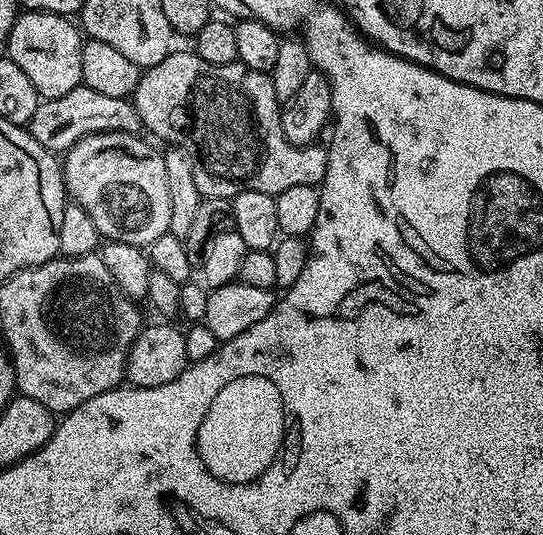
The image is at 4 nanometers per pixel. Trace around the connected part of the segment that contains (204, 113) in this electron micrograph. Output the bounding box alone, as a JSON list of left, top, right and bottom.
[133,50,326,202]

